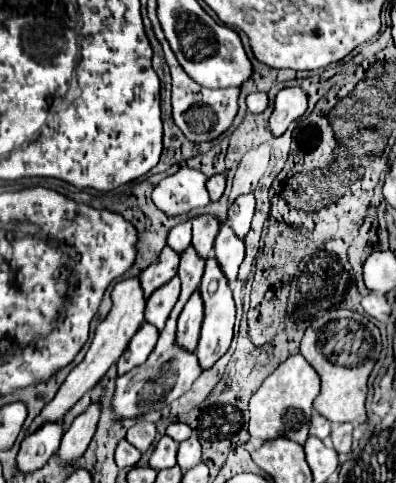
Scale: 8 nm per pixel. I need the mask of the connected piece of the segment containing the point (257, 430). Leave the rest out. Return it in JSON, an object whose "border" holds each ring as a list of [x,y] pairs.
{"border":[[[302,354],[290,356],[284,364],[280,364],[256,390],[250,400],[250,426],[248,432],[252,438],[272,440],[278,436],[286,436],[298,444],[304,444],[308,436],[308,424],[312,414],[312,402],[320,392],[320,378],[316,370],[304,360]]]}

